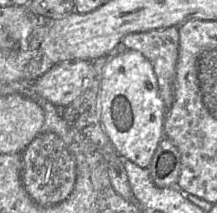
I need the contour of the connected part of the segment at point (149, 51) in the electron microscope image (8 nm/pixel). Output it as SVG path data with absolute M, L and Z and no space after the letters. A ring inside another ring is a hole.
M177 26L129 33L122 39L122 43L128 49L140 51L152 63L158 78L160 95L164 100L166 113L174 101L179 41L180 34Z

